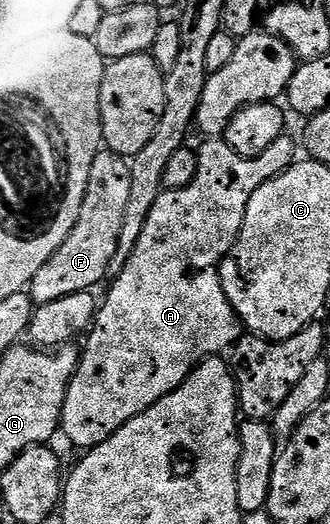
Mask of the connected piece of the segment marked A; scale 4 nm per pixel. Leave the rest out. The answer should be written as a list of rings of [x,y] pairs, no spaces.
[[[285,135],[274,139],[274,143],[270,143],[270,147],[266,147],[266,151],[262,151],[262,155],[257,157],[238,155],[223,139],[201,140],[202,143],[198,145],[196,155],[198,175],[194,175],[194,183],[177,189],[164,189],[159,199],[154,203],[154,207],[150,207],[150,219],[146,219],[146,227],[142,227],[142,235],[138,235],[138,247],[134,247],[134,255],[130,255],[130,259],[126,259],[126,267],[122,267],[122,275],[115,277],[111,282],[112,290],[105,297],[102,297],[102,304],[97,308],[95,318],[86,333],[88,342],[82,345],[80,362],[76,368],[76,373],[72,376],[70,387],[66,391],[66,403],[64,404],[64,415],[60,418],[60,429],[62,433],[68,436],[69,443],[77,445],[80,451],[93,449],[98,443],[110,439],[110,435],[114,435],[114,431],[118,431],[118,427],[122,427],[127,421],[134,419],[134,415],[142,415],[142,411],[154,407],[154,403],[158,403],[158,399],[170,395],[170,391],[177,389],[204,358],[223,354],[225,352],[223,349],[231,350],[240,340],[242,322],[237,317],[230,299],[226,299],[226,291],[222,291],[220,265],[224,262],[224,256],[234,247],[234,243],[242,231],[242,223],[246,219],[246,207],[250,203],[250,195],[254,195],[254,191],[258,191],[258,187],[262,187],[262,183],[285,173],[297,160],[296,145],[290,137]]]

